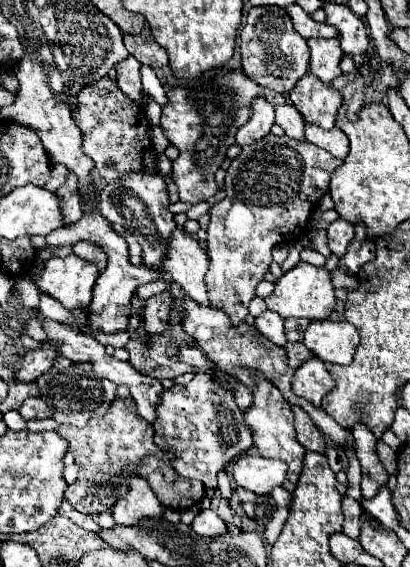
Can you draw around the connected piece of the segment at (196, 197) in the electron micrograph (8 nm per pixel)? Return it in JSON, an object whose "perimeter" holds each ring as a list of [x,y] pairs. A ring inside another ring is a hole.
{"perimeter":[[[243,72],[215,76],[209,84],[199,88],[177,86],[167,92],[169,104],[163,108],[161,128],[167,140],[181,152],[179,158],[173,162],[173,180],[179,188],[179,198],[183,202],[197,204],[211,198],[217,192],[215,172],[221,168],[227,148],[235,142],[235,132],[249,120],[249,102],[255,96],[265,96],[275,106],[285,102],[285,96],[269,88],[257,86]]]}

